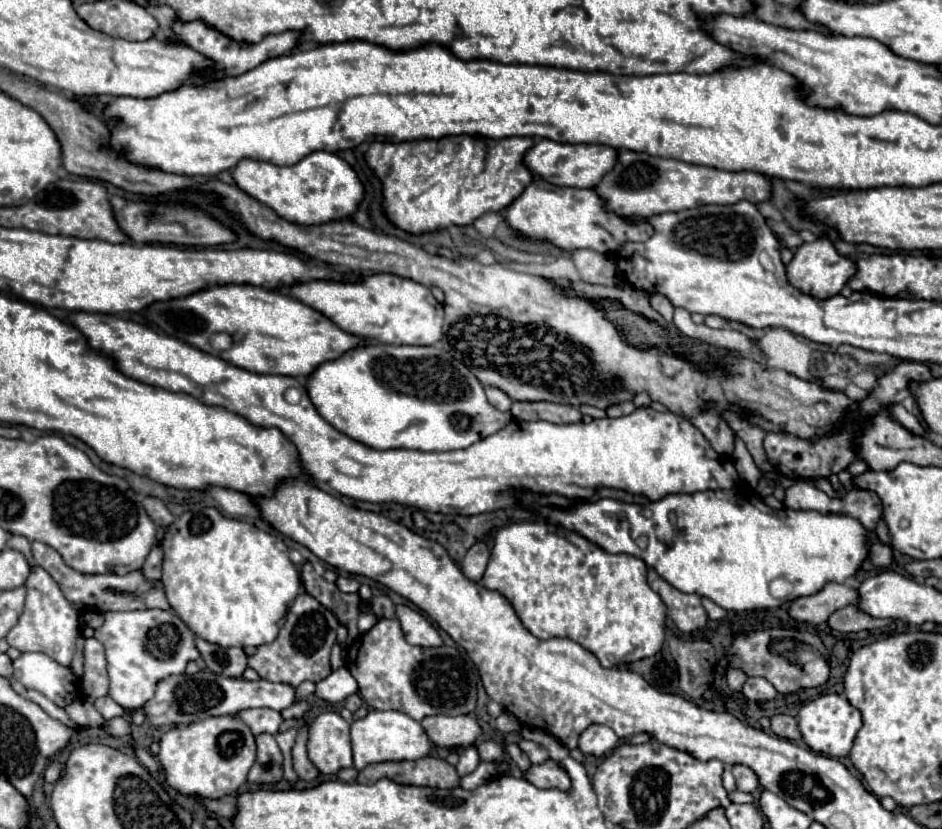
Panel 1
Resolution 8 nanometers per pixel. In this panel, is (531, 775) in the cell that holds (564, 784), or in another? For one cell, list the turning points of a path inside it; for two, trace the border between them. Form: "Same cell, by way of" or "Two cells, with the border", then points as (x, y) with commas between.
Same cell, by way of (560, 773)

